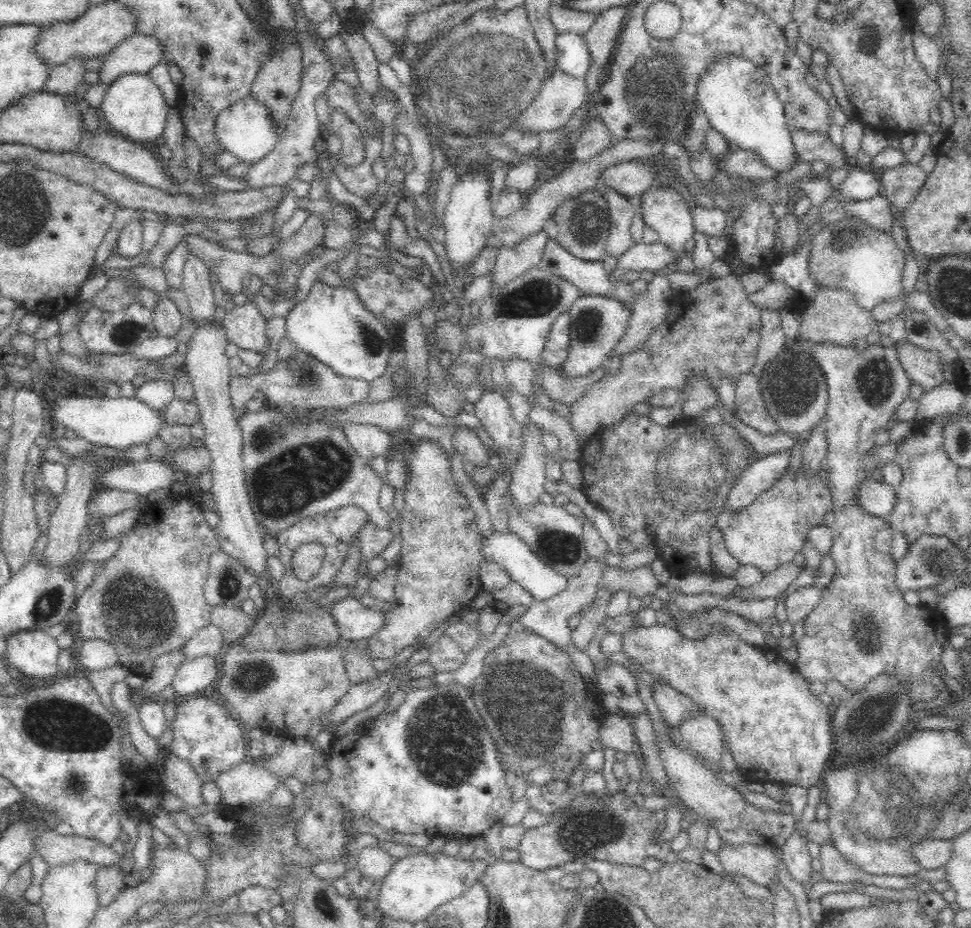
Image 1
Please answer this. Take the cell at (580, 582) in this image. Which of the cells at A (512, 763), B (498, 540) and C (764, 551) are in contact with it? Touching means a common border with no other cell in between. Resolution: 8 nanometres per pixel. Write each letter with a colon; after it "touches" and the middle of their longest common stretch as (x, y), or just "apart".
A: touches (538, 634)
B: touches (554, 595)
C: apart

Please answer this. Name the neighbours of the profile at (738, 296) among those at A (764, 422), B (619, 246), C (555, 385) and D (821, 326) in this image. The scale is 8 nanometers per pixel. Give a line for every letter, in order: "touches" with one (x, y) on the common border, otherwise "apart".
A: touches (742, 377)
B: apart
C: touches (588, 389)
D: apart

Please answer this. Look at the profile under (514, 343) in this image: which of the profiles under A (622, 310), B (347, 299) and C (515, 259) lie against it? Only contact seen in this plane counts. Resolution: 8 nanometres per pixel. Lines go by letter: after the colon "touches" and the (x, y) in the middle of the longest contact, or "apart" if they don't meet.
A: touches (573, 301)
B: apart
C: touches (515, 277)

